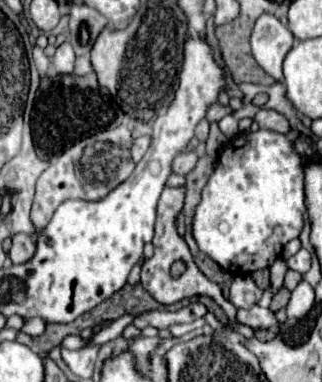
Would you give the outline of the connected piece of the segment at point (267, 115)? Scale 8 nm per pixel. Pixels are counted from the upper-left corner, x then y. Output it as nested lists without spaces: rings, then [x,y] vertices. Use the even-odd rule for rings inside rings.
[[[259,109],[259,113],[255,115],[255,121],[259,123],[261,129],[269,129],[269,131],[277,131],[277,133],[289,133],[289,121],[271,109]]]

